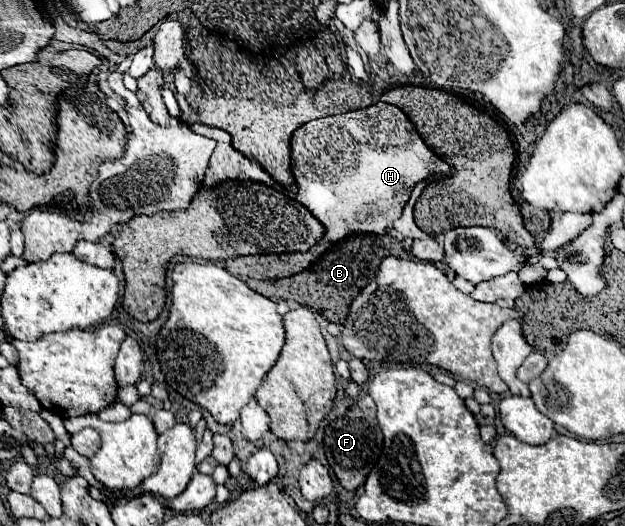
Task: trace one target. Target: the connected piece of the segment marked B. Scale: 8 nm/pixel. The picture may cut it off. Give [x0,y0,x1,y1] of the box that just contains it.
[251,233,409,323]

